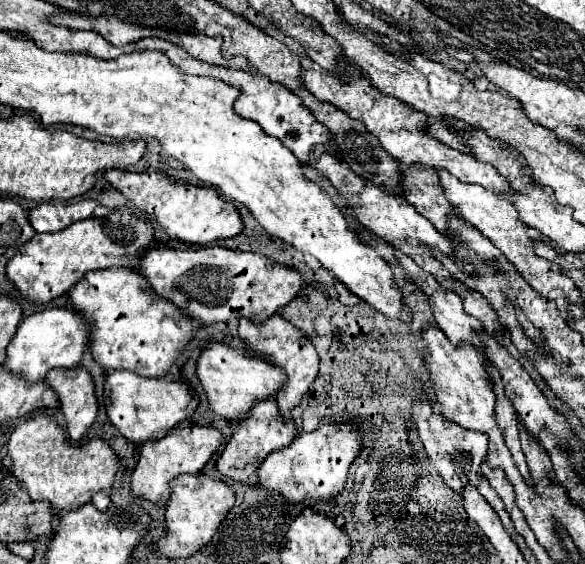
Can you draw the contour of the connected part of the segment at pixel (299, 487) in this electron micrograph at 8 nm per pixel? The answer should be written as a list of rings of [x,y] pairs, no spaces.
[[[321,425],[317,431],[301,433],[293,439],[291,445],[283,447],[281,451],[273,451],[265,457],[265,461],[257,469],[257,481],[261,489],[277,491],[287,501],[303,501],[303,499],[327,499],[335,497],[343,491],[343,483],[347,481],[347,469],[353,463],[353,459],[359,455],[361,439],[357,437],[353,425]]]

